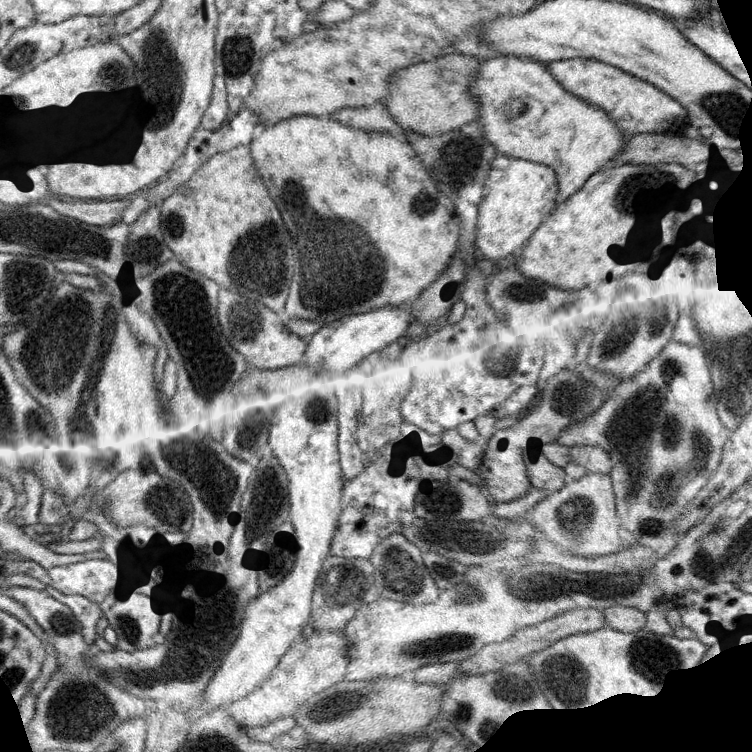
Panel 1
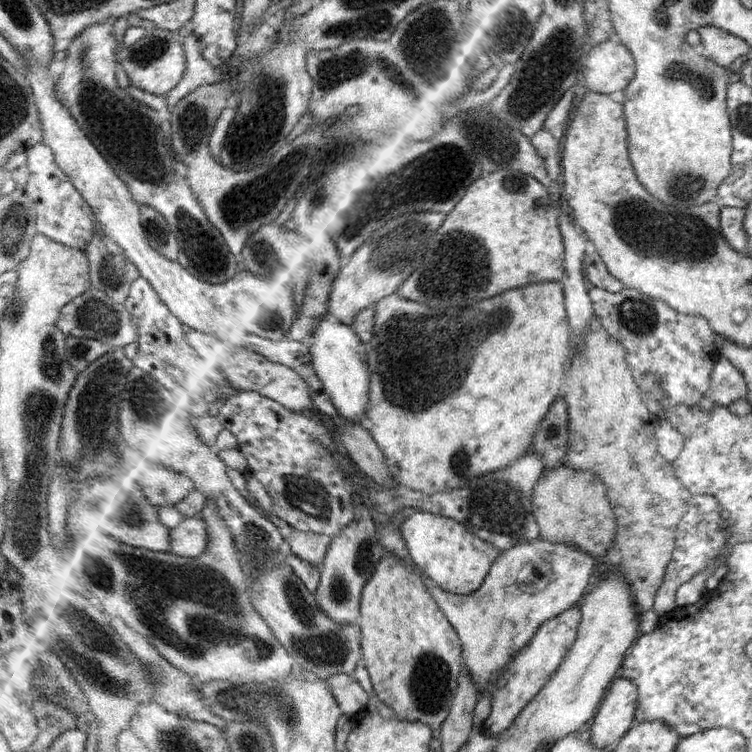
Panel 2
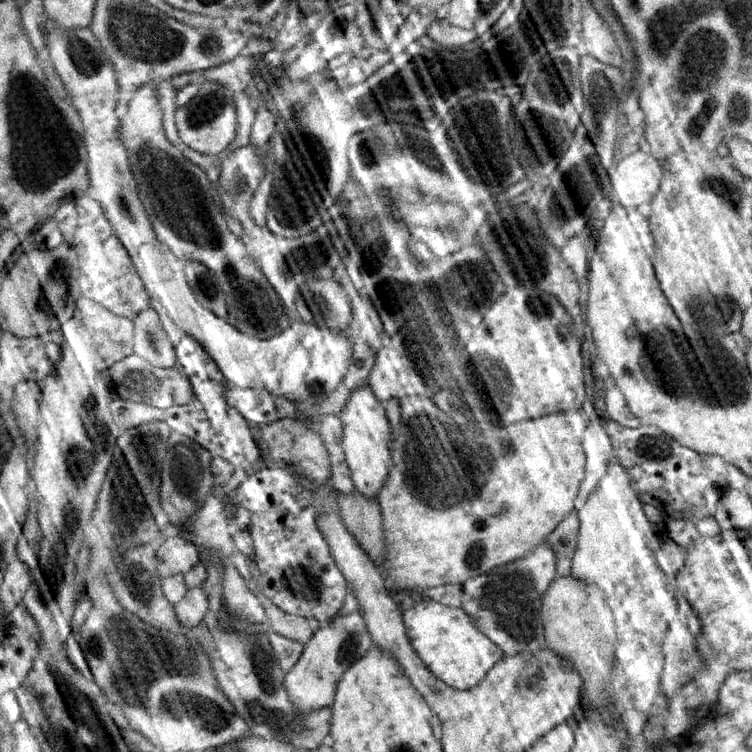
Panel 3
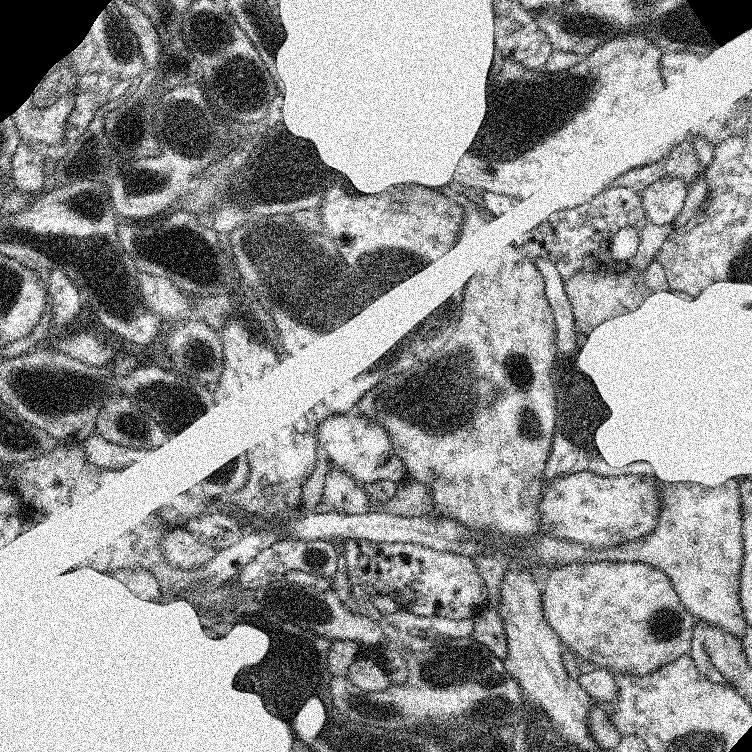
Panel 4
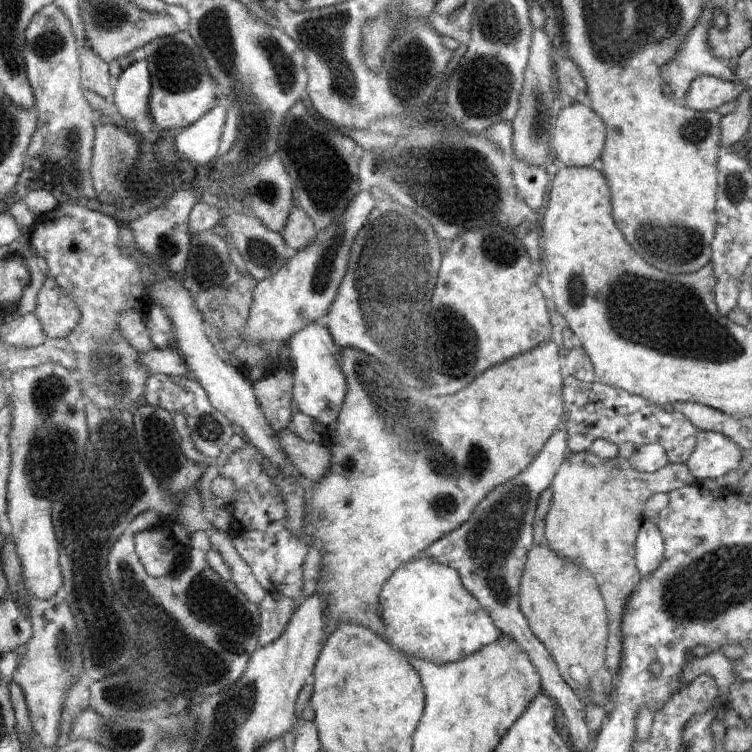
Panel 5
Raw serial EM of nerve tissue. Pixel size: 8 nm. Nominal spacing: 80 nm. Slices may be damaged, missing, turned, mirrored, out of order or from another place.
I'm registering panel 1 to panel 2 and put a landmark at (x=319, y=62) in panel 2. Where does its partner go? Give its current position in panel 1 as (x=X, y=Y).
(x=99, y=478)

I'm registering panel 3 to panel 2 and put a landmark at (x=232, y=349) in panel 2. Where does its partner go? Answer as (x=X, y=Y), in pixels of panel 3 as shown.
(x=276, y=422)

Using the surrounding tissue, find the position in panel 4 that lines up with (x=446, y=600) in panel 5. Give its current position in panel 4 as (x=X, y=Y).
(x=604, y=494)

